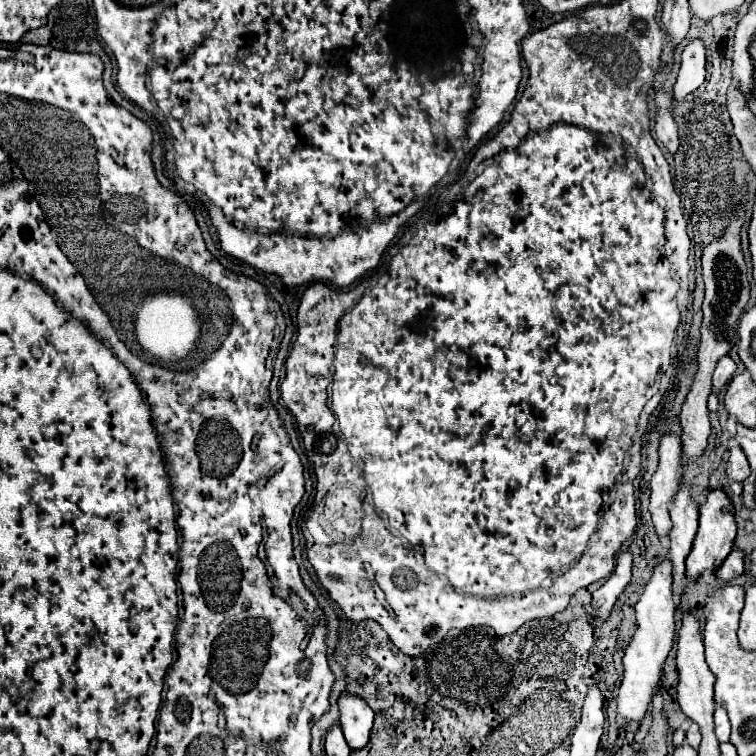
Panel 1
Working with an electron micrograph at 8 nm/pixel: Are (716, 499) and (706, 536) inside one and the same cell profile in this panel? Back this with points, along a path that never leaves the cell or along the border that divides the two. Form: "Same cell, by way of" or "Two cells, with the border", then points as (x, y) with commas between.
Same cell, by way of (707, 518)

